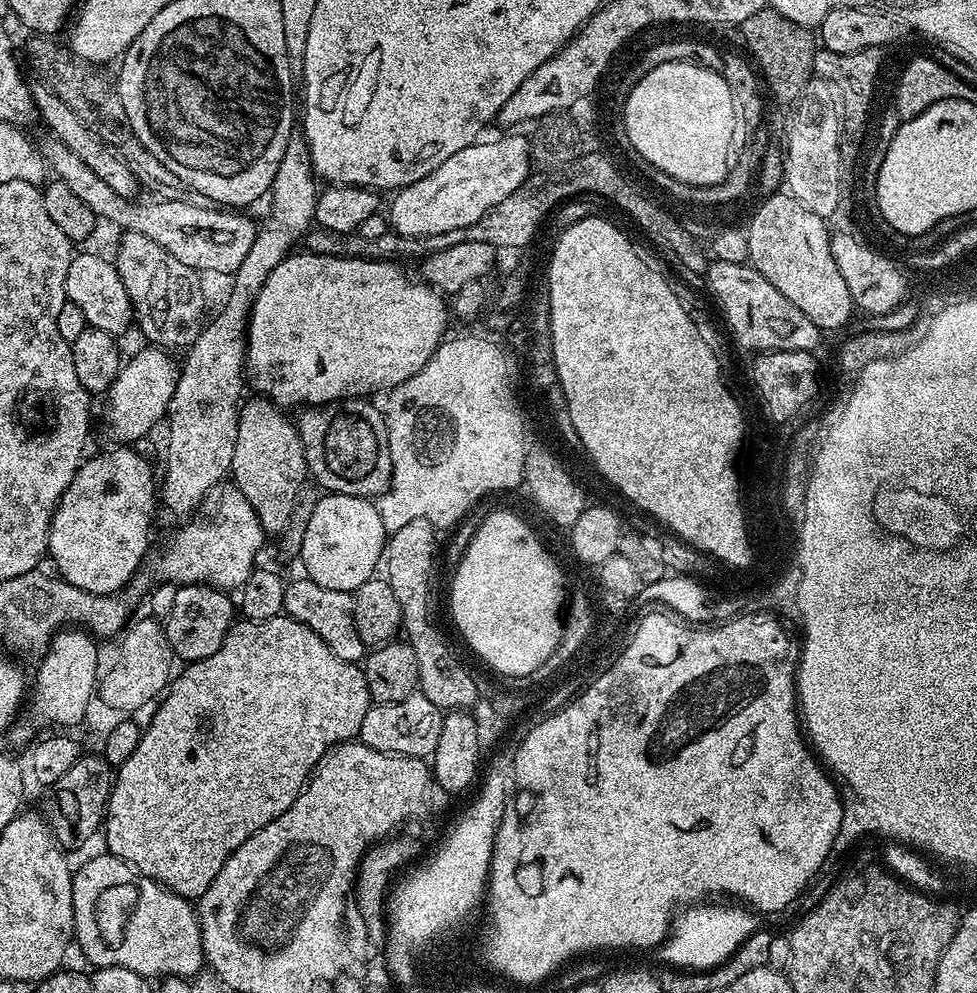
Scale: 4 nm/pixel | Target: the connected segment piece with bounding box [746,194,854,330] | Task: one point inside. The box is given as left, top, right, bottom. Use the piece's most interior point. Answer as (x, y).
(791, 246)

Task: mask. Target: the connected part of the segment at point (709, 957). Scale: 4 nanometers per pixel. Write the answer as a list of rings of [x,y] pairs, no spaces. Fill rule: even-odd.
[[[716,902],[685,907],[673,919],[667,939],[659,945],[662,964],[685,971],[708,971],[716,967],[732,956],[736,948],[758,930],[758,924],[752,916],[754,914],[748,912],[732,906],[718,906]]]

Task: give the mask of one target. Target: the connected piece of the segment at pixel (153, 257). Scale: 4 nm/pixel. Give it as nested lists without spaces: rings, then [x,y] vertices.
[[[127,231],[123,233],[114,263],[135,308],[135,327],[140,327],[141,334],[148,339],[145,341],[159,349],[190,349],[205,319],[201,273],[186,266],[186,262],[178,262],[170,250],[162,250],[146,234]]]

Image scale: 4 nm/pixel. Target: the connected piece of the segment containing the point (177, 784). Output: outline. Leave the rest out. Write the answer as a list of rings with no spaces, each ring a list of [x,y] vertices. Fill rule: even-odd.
[[[287,614],[269,620],[241,619],[233,623],[222,646],[218,646],[214,654],[185,663],[183,667],[184,669],[181,672],[179,669],[178,675],[169,683],[166,695],[155,705],[157,708],[152,721],[149,722],[148,728],[146,724],[140,733],[138,750],[134,750],[134,754],[130,754],[130,758],[126,758],[126,762],[122,762],[115,769],[102,829],[111,855],[125,860],[143,876],[157,880],[171,892],[177,892],[184,899],[196,902],[202,894],[206,894],[218,870],[222,870],[228,853],[241,848],[246,838],[262,830],[262,826],[275,825],[281,814],[299,798],[321,758],[333,751],[337,744],[346,744],[359,737],[362,718],[366,718],[366,710],[370,707],[370,697],[363,667],[338,658],[338,654],[334,654],[334,650],[330,650],[330,646],[326,646],[326,642],[322,642],[322,638],[314,634],[314,630],[310,630],[310,626],[292,619]]]

